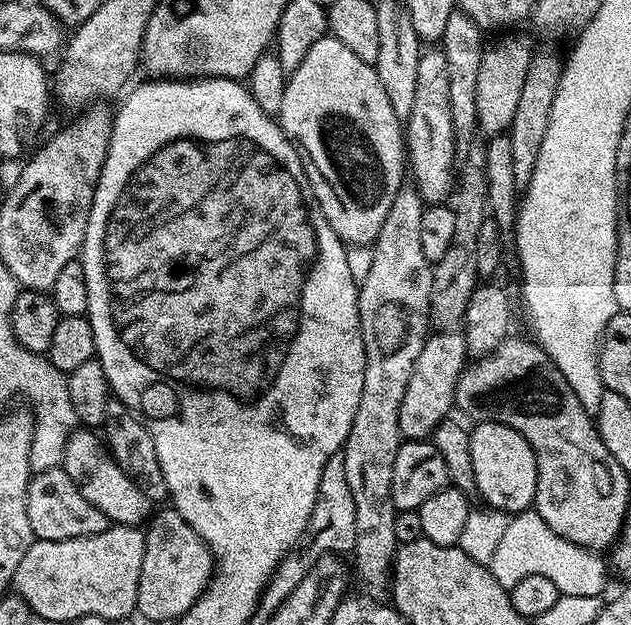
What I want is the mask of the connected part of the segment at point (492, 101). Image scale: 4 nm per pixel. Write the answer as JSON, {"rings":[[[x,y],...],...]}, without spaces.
{"rings":[[[508,32],[485,47],[481,71],[478,72],[477,105],[479,131],[487,137],[503,134],[511,126],[517,112],[519,95],[522,93],[526,71],[534,53],[534,45],[524,34]]]}

